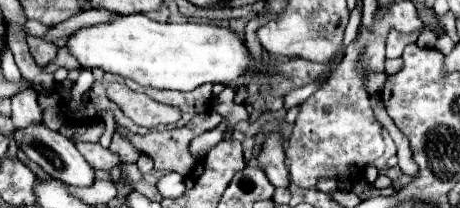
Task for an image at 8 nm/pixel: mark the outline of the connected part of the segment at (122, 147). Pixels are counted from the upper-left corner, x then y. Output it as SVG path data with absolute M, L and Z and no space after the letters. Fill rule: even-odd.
M120 134L112 136L112 150L120 156L122 164L134 164L140 158L140 152L130 142L126 142Z

